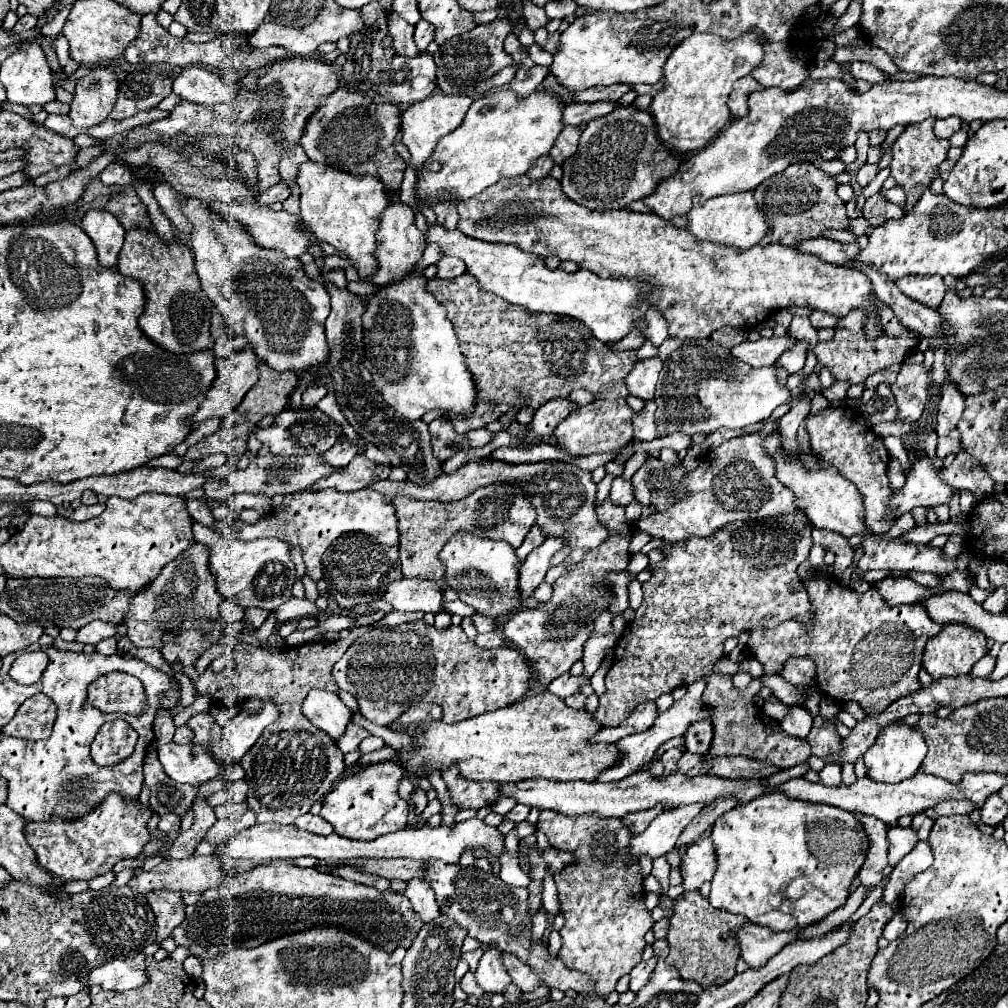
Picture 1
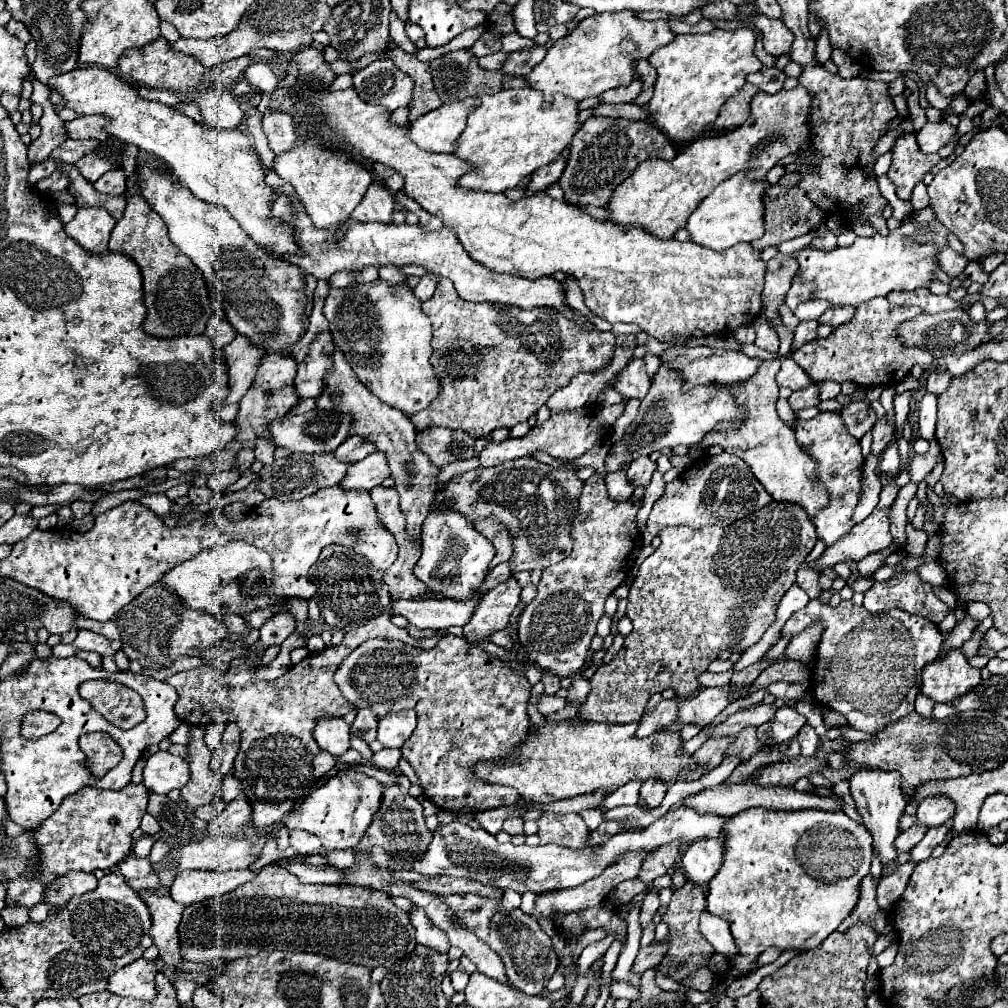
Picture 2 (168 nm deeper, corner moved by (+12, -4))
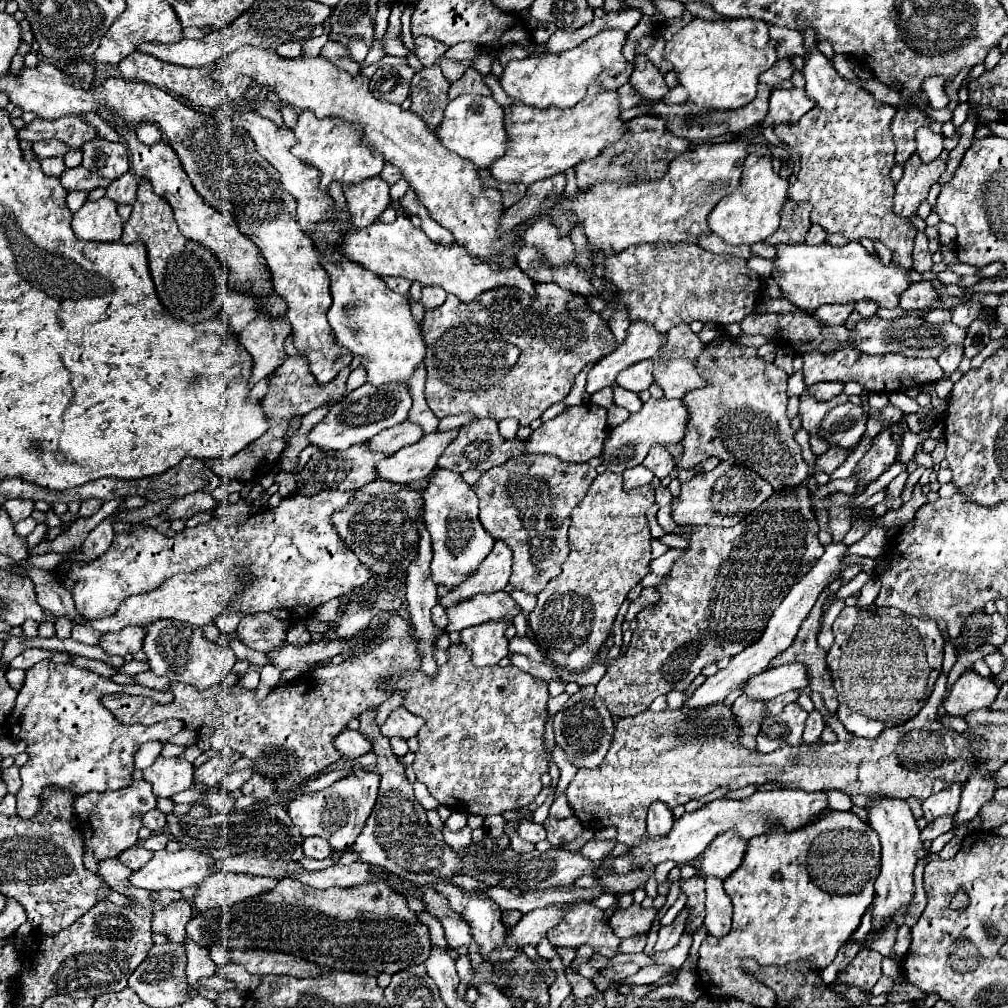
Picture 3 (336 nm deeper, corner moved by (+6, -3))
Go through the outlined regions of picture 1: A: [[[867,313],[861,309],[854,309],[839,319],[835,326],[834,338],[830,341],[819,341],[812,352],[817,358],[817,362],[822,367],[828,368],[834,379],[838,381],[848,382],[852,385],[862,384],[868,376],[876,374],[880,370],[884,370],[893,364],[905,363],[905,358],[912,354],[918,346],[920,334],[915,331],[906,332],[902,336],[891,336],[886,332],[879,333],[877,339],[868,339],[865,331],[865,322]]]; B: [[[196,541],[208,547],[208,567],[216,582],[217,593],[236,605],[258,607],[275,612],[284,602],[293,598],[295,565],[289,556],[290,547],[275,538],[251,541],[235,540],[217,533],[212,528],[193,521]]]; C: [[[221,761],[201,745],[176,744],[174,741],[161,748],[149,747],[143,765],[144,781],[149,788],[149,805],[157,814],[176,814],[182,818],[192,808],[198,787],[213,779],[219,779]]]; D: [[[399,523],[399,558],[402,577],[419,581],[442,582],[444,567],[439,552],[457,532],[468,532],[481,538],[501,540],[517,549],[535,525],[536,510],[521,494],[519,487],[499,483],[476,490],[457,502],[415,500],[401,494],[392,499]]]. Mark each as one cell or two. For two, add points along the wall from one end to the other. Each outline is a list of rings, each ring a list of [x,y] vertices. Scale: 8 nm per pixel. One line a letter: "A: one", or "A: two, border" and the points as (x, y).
A: one
B: one
C: two, border (157, 749), (156, 754), (160, 765), (170, 778), (174, 781), (197, 787)
D: one

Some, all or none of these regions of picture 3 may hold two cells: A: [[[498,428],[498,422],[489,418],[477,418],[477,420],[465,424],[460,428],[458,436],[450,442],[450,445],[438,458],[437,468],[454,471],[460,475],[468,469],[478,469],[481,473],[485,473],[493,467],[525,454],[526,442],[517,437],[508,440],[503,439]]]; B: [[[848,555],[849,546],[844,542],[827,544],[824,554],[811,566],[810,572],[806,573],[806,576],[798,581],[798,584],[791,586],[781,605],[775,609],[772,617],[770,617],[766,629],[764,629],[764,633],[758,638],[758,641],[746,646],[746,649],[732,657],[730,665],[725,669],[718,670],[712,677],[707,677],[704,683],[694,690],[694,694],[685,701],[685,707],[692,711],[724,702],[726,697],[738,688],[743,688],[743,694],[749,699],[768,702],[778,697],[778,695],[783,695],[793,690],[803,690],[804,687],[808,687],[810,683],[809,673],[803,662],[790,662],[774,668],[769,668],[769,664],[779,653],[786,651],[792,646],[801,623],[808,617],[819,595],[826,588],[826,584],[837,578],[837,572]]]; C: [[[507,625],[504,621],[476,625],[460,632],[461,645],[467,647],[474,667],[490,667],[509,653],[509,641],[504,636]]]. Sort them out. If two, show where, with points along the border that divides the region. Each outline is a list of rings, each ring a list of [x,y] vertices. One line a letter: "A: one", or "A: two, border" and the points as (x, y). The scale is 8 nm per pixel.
A: one
B: two, border (768, 668), (752, 676), (743, 687)
C: one

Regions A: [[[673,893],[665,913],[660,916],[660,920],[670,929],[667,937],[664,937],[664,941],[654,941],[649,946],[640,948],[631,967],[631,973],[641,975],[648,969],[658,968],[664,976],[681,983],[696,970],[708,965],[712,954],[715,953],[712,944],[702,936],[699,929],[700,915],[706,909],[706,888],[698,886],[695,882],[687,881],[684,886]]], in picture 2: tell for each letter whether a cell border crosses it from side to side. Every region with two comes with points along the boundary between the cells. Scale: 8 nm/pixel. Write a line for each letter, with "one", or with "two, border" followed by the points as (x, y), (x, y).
A: two, border (667, 937), (664, 941), (666, 950), (657, 967)

